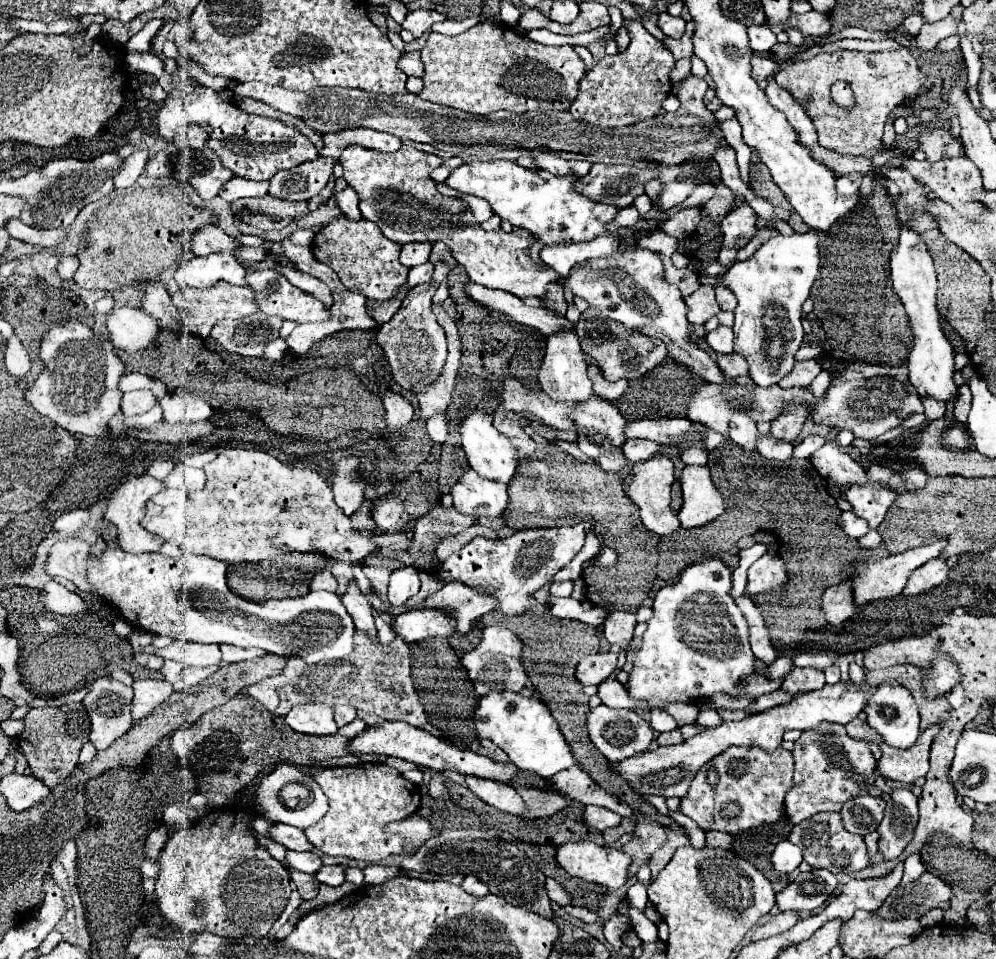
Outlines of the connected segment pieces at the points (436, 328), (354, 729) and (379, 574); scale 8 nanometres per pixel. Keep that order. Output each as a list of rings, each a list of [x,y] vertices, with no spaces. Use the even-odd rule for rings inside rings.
[[[438,282],[422,284],[412,288],[406,298],[402,300],[400,310],[394,314],[394,318],[378,328],[378,344],[384,350],[384,356],[390,364],[390,372],[394,382],[402,390],[410,390],[414,394],[426,392],[442,374],[444,362],[446,362],[446,334],[436,322],[436,316],[432,314],[432,294],[436,290]]]
[[[356,718],[350,724],[347,724],[343,727],[340,727],[337,731],[342,736],[345,736],[349,739],[354,738],[357,734],[362,732],[366,728],[367,724],[361,720]]]
[[[368,564],[368,566],[364,566],[364,574],[368,576],[368,580],[372,580],[374,592],[376,592],[384,602],[388,602],[388,598],[386,598],[386,582],[388,582],[388,576],[392,574],[392,570],[386,568],[386,566]]]

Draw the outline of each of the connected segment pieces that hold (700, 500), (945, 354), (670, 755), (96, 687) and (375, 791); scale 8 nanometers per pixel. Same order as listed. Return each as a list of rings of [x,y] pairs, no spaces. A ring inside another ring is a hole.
[[[686,466],[682,476],[682,494],[684,504],[678,512],[678,520],[682,528],[698,528],[716,520],[726,512],[726,502],[722,494],[710,480],[710,472],[706,466]]]
[[[902,228],[898,248],[890,256],[890,274],[892,274],[892,284],[894,292],[902,300],[906,314],[908,314],[908,324],[914,336],[914,346],[908,356],[908,370],[910,370],[910,382],[918,390],[920,396],[932,396],[936,400],[948,402],[952,396],[958,394],[958,386],[952,380],[954,374],[954,350],[950,340],[940,328],[940,312],[936,308],[936,272],[932,258],[926,250],[926,244],[922,238],[908,230]]]
[[[838,682],[834,686],[826,684],[820,690],[798,694],[790,704],[774,706],[766,712],[752,714],[740,722],[722,722],[718,728],[704,728],[696,736],[684,740],[678,746],[658,746],[656,750],[642,752],[638,756],[632,756],[620,764],[612,764],[612,768],[622,776],[624,782],[628,782],[636,792],[650,796],[658,794],[664,798],[680,798],[686,796],[690,788],[690,778],[696,776],[696,772],[714,756],[722,754],[730,746],[758,746],[766,752],[774,752],[782,744],[782,736],[786,730],[810,730],[818,728],[822,722],[838,722],[846,724],[852,718],[856,718],[866,702],[876,692],[876,686],[870,686],[864,682],[862,686],[856,686],[854,682]]]
[[[98,678],[90,684],[82,704],[92,722],[90,742],[96,750],[108,748],[116,738],[130,730],[132,694],[130,686],[124,686],[114,678]]]
[[[356,764],[356,766],[344,766],[344,768],[328,768],[314,774],[314,780],[322,786],[322,792],[328,796],[328,802],[330,802],[330,810],[322,816],[322,820],[306,828],[308,840],[320,852],[326,852],[330,856],[348,856],[362,862],[382,862],[392,854],[402,854],[404,838],[386,834],[384,826],[394,820],[404,820],[420,808],[420,788],[416,784],[408,782],[398,770],[386,764]]]

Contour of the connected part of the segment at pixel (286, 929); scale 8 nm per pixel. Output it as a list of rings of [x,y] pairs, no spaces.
[[[344,882],[344,884],[336,886],[336,888],[334,888],[334,886],[328,886],[328,884],[320,884],[318,896],[316,896],[314,900],[302,902],[302,906],[300,906],[300,908],[290,916],[290,920],[278,930],[278,940],[286,938],[306,914],[310,914],[310,912],[314,912],[314,910],[320,910],[320,908],[324,908],[324,906],[328,906],[328,904],[334,904],[336,900],[348,896],[348,894],[354,892],[354,890],[356,890],[356,886],[354,886],[352,882]]]

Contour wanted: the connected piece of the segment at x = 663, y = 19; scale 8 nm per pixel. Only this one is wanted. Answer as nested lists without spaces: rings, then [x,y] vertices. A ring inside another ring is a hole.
[[[662,12],[658,26],[668,38],[680,38],[686,30],[686,20],[684,18],[674,18],[674,16],[668,16],[666,12]]]

